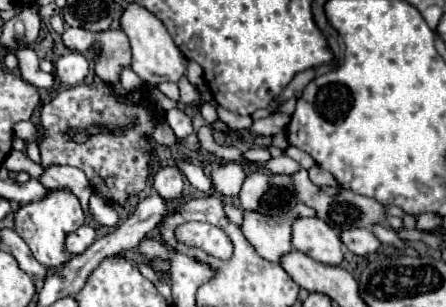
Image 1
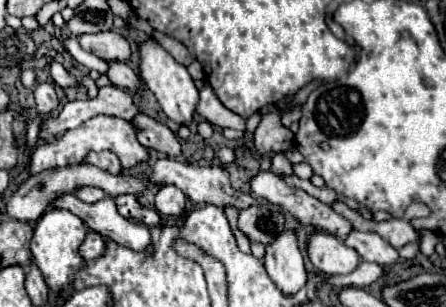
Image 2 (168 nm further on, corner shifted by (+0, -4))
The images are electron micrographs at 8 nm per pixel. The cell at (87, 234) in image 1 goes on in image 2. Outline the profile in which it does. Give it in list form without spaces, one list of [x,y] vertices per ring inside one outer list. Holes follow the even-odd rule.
[[[94,231],[88,233],[86,241],[82,243],[82,257],[86,261],[94,261],[94,259],[104,257],[104,253],[106,253],[106,241],[104,241],[104,237],[98,235],[98,233],[94,233]]]

